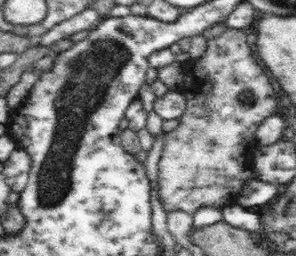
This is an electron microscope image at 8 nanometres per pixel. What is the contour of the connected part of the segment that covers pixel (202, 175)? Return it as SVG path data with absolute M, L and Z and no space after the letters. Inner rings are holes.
M227 27L226 30L221 34L221 36L219 36L219 38L215 38L214 40L208 40L208 46L207 50L205 50L205 56L203 56L201 60L187 61L184 63L184 66L186 70L185 82L181 84L178 91L186 95L188 105L185 110L184 116L180 118L179 125L164 136L163 151L161 152L161 157L158 162L159 178L157 194L158 200L162 205L162 208L165 209L165 212L181 210L183 212L187 212L193 215L194 212L202 206L213 206L219 207L221 209L223 207L235 204L237 198L239 198L241 192L243 192L244 186L247 185L248 180L252 178L252 149L256 148L257 146L255 138L256 128L267 117L276 115L277 98L275 98L275 90L271 86L268 77L265 76L263 68L261 68L261 66L259 66L259 64L257 64L257 62L255 61L255 58L253 58L253 50L251 50L251 48L249 48L249 44L247 44L247 38L245 36L245 33L243 33L239 29ZM245 90L252 92L252 94L254 95L255 102L253 104L242 104L239 101L239 98L237 98L237 96Z

